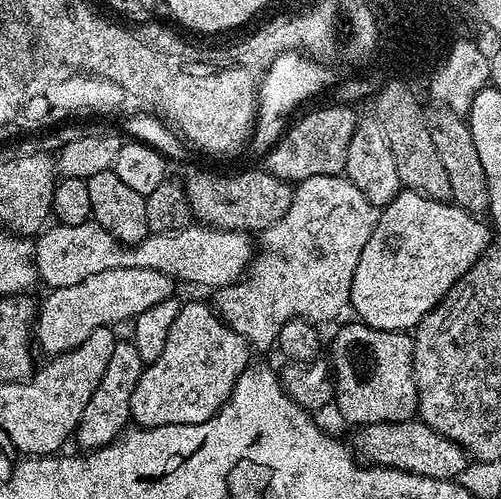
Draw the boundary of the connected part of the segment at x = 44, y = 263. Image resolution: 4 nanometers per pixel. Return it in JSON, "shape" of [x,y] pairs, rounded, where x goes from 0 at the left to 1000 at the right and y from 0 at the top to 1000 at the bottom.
{"shape":[[[178,441],[138,453],[98,451],[70,479],[68,523],[78,563],[90,565],[96,577],[164,569],[164,561],[220,537],[307,537],[315,545],[337,549],[345,561],[359,563],[361,557],[363,563],[385,565],[391,573],[437,577],[461,573],[487,555],[507,515],[501,481],[505,485],[483,463],[377,449],[371,459],[353,461],[347,469],[297,467],[271,493],[250,493],[248,487],[234,485],[226,469],[212,465],[212,457]]]}

